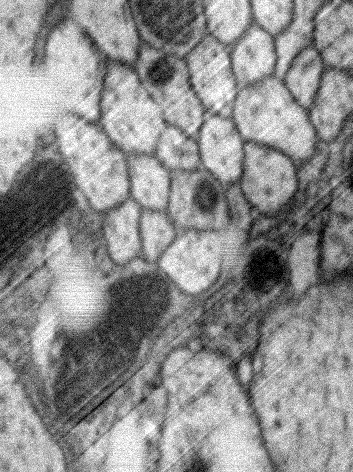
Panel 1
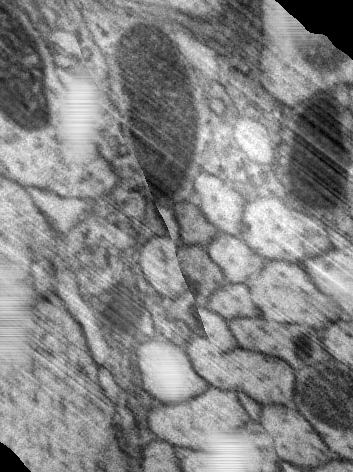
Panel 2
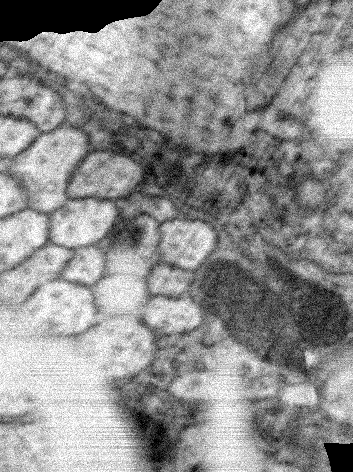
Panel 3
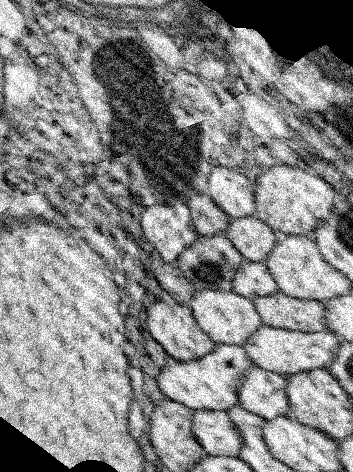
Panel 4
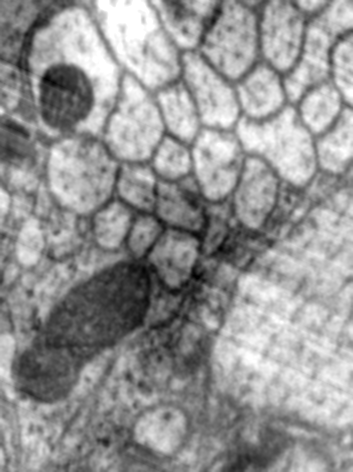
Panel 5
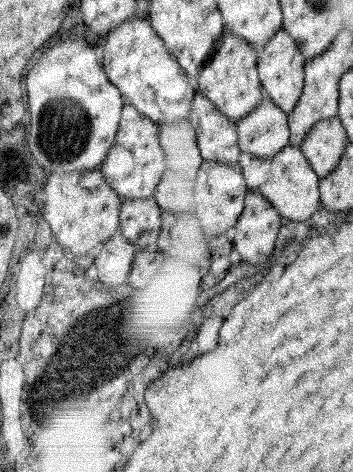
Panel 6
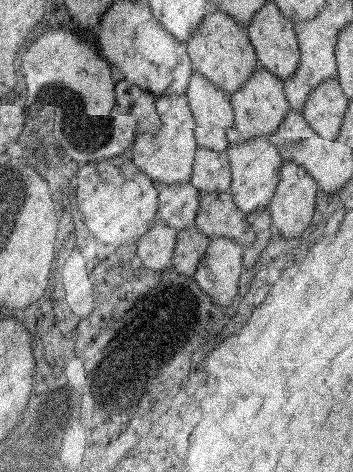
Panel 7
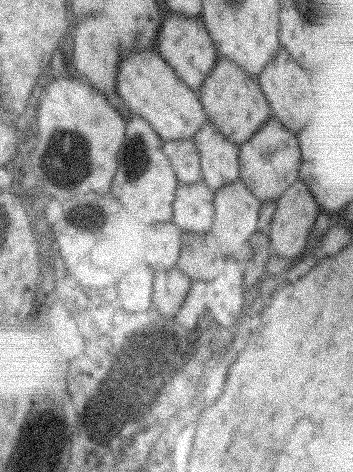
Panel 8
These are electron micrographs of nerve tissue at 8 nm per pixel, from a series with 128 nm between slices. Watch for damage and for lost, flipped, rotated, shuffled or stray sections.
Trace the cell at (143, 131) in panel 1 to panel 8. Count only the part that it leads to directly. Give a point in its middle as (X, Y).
(145, 181)

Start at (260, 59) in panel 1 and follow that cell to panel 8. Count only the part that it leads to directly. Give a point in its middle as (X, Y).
(270, 162)

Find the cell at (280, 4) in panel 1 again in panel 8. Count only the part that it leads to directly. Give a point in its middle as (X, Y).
(290, 88)

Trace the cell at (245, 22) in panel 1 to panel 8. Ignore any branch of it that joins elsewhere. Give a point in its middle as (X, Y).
(237, 104)

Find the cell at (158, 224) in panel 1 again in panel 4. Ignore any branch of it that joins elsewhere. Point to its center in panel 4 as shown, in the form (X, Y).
(208, 220)

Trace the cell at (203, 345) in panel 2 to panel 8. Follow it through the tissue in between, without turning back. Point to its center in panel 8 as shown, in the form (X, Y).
(238, 208)

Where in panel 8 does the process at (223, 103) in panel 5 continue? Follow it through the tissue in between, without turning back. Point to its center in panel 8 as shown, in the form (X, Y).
(220, 158)

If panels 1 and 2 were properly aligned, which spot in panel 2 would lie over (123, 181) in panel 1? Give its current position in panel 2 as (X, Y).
(263, 249)

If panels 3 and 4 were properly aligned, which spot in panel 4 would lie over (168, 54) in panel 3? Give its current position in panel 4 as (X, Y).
(57, 380)

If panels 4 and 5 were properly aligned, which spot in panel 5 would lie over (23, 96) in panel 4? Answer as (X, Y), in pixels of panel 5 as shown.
(123, 430)

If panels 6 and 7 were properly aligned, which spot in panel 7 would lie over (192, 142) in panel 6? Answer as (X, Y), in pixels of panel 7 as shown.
(189, 104)

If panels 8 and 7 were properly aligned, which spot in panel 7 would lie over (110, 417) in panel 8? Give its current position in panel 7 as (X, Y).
(125, 386)

